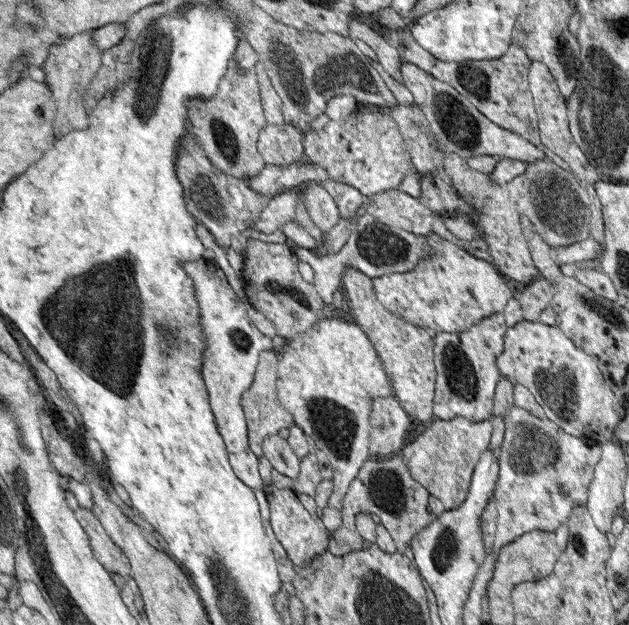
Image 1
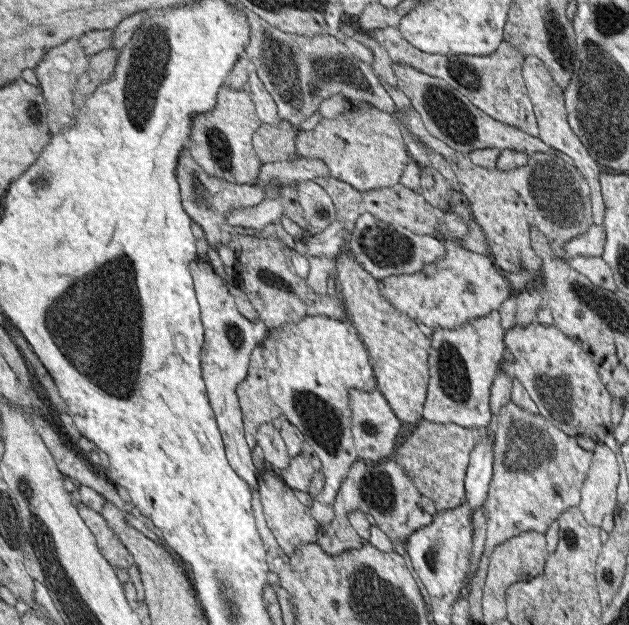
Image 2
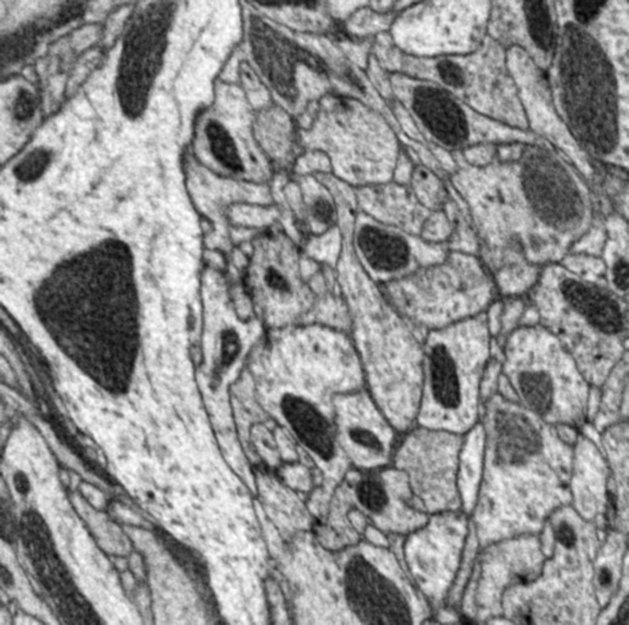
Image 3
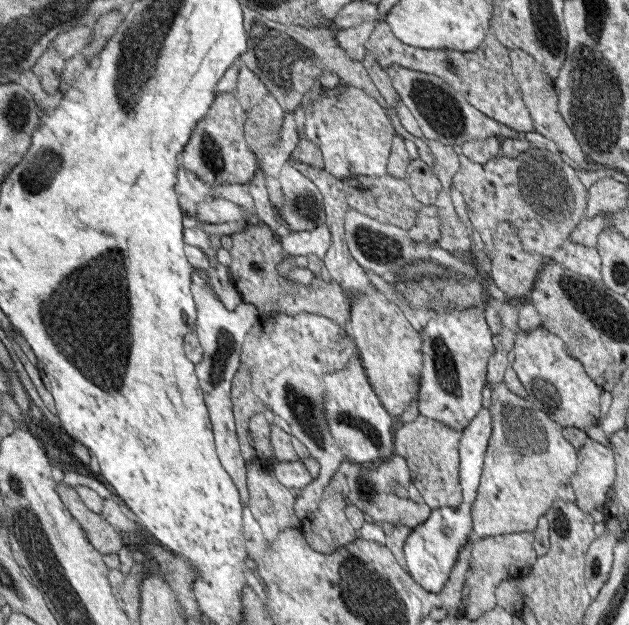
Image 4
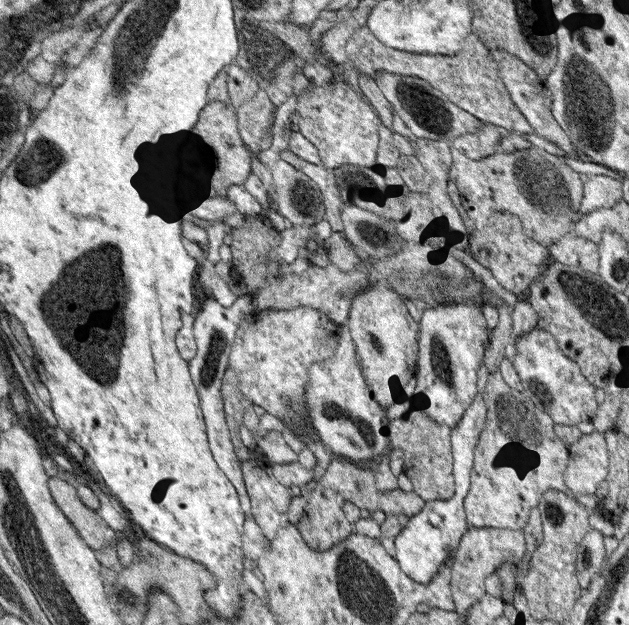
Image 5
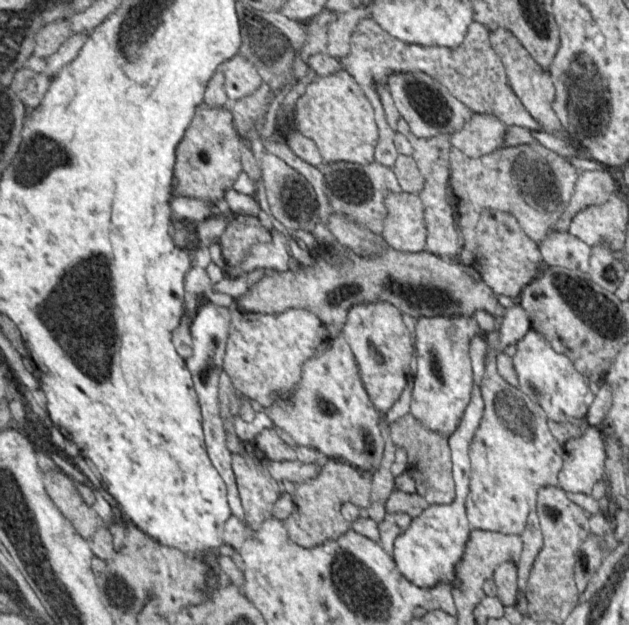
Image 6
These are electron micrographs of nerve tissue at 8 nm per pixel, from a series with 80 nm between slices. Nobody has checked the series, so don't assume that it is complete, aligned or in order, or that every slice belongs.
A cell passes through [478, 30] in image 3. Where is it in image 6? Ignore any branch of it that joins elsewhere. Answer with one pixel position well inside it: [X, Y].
[439, 14]

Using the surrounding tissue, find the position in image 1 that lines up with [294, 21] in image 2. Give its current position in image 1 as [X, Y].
[296, 12]

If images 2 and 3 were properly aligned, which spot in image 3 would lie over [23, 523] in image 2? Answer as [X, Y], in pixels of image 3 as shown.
[23, 521]

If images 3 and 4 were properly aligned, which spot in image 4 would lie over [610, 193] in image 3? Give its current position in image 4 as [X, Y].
[609, 191]

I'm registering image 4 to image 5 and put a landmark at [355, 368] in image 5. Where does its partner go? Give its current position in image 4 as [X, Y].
[358, 374]

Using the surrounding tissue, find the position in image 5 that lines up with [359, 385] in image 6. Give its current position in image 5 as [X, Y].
[356, 379]

